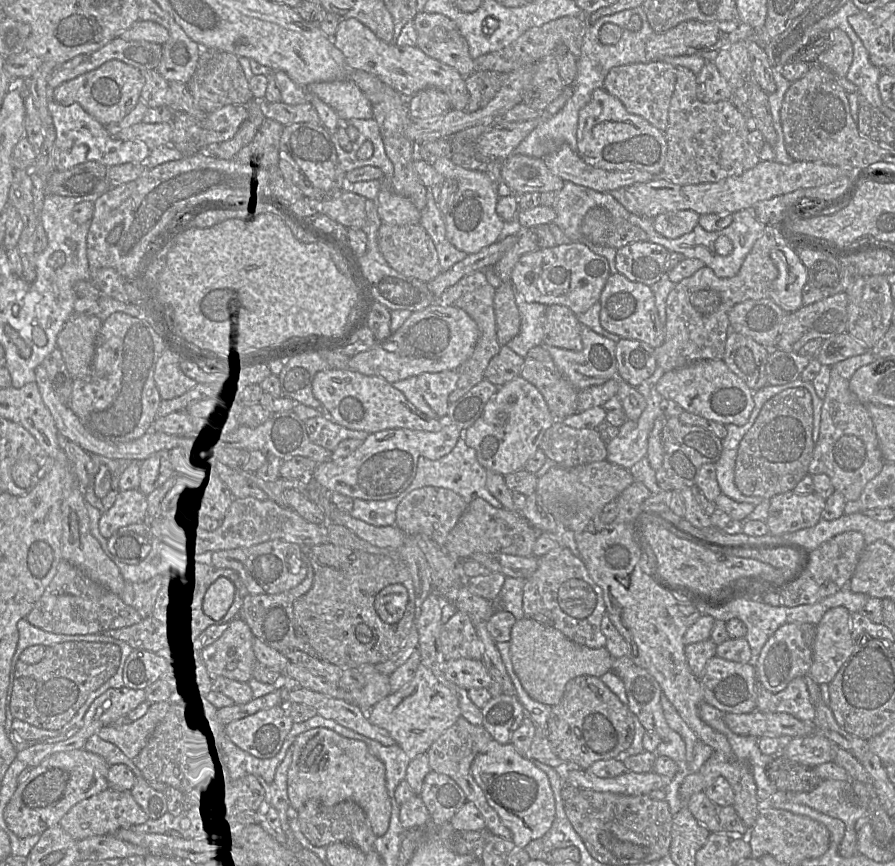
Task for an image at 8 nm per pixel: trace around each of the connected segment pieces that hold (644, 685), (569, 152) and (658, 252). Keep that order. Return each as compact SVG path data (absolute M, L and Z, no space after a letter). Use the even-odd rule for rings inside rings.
M630 656L612 660L612 670L624 683L627 706L648 732L656 733L662 740L671 728L665 719L660 698L662 689L656 679L637 666Z
M562 145L543 160L552 174L565 182L585 186L597 192L610 193L659 176L642 170L604 170L591 166L568 145Z
M632 242L616 250L616 268L633 282L651 286L665 273L669 255L664 246L650 242Z

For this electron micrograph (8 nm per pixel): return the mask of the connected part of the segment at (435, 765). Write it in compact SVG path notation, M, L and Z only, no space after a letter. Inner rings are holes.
M461 716L447 729L428 749L430 769L434 772L445 774L454 780L463 790L467 801L472 802L482 814L485 820L486 830L493 835L500 836L506 840L512 840L510 830L502 823L496 811L489 805L486 797L471 774L471 765L476 755L491 741L490 734L482 725L470 724Z

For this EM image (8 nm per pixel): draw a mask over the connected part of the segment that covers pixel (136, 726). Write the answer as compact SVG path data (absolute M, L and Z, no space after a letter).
M169 702L151 703L145 715L136 721L121 726L106 726L97 734L103 740L116 745L128 758L134 759L169 711Z

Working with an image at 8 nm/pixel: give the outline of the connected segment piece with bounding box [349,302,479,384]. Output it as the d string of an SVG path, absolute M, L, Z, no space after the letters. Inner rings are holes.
M434 302L421 311L413 312L405 323L387 339L377 341L369 350L351 357L349 370L367 376L379 376L391 384L426 372L456 371L473 353L478 337L479 329L476 322L464 310L454 305L442 306Z

